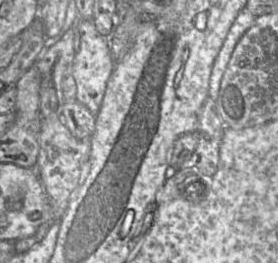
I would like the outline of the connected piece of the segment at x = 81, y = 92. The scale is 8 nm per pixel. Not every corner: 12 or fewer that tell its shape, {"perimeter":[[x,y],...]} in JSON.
{"perimeter":[[79,19],[76,99],[96,116],[115,65],[110,36]]}

